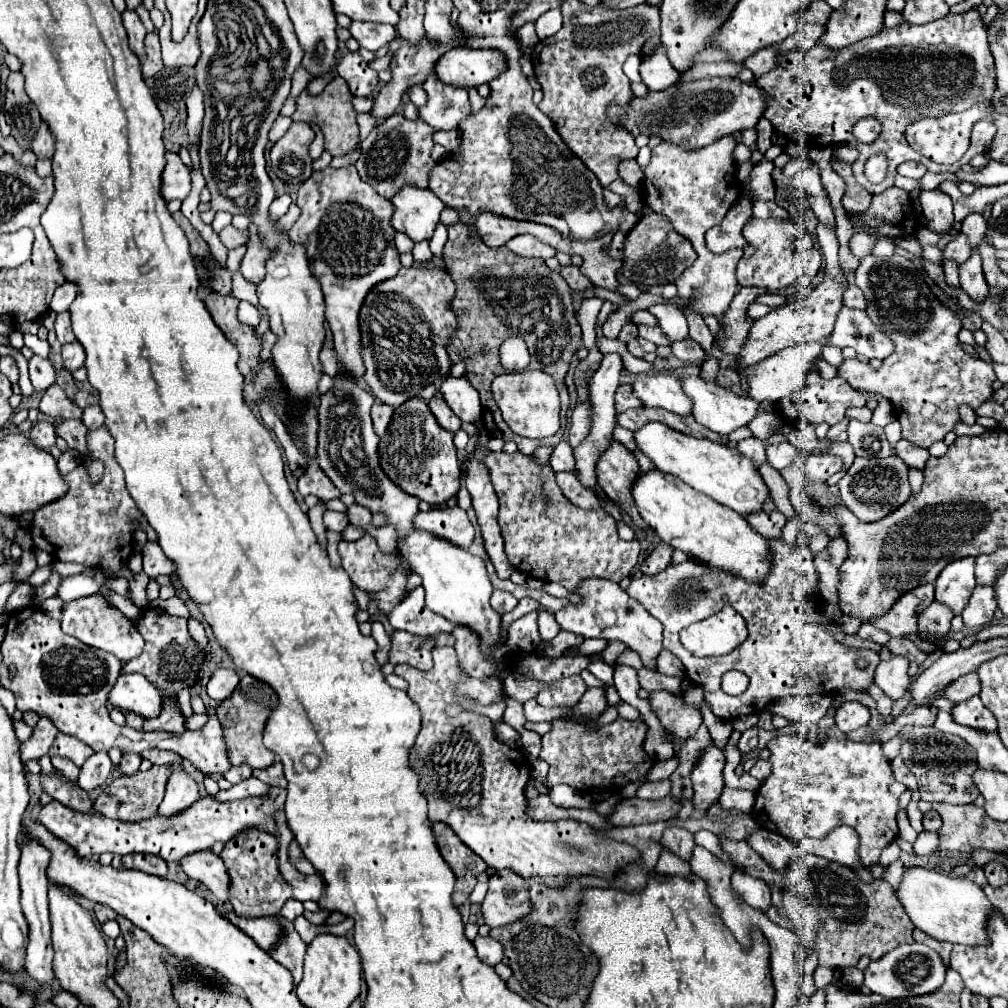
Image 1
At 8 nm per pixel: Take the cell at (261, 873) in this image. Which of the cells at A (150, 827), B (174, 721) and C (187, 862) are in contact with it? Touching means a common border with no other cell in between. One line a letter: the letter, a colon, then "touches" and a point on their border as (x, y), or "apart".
A: touches (249, 828)
B: apart
C: touches (227, 875)

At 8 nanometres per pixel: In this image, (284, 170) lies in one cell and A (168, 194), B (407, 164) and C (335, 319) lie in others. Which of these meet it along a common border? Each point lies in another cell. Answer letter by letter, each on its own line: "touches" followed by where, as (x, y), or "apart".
A: apart
B: apart
C: touches (305, 180)

